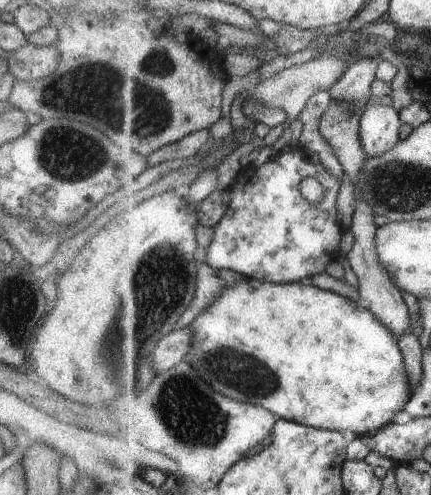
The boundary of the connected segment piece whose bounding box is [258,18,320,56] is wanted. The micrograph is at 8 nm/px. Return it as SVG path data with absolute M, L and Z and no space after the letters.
M262 18L258 22L262 32L277 41L279 48L281 48L280 54L286 56L292 56L302 50L306 50L320 34L318 31L303 30L274 21L273 19Z

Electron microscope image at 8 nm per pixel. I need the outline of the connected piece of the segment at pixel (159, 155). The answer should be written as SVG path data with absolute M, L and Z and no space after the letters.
M198 130L174 142L174 144L162 148L157 151L152 157L151 161L151 171L149 171L149 176L154 168L159 164L164 164L164 162L170 162L174 159L190 158L190 156L195 155L210 139L210 130Z

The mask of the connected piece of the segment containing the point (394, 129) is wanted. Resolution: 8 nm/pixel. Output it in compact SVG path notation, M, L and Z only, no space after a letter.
M368 104L361 119L361 142L369 157L387 154L400 142L400 112L386 104Z

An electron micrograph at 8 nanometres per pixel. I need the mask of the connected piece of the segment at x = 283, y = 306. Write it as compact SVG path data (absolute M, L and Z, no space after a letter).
M250 278L244 279L234 286L227 286L220 296L206 308L206 311L194 320L191 330L193 331L193 343L191 344L188 362L197 372L200 372L200 376L204 376L218 392L222 392L222 394L226 394L226 396L235 400L266 406L268 410L274 410L274 414L278 415L280 419L295 421L318 429L329 429L330 431L351 430L358 437L364 438L367 435L374 435L394 423L397 416L403 413L405 407L413 398L414 390L407 374L405 355L402 353L400 339L364 303L354 302L345 295L319 288L311 282L280 284Z

